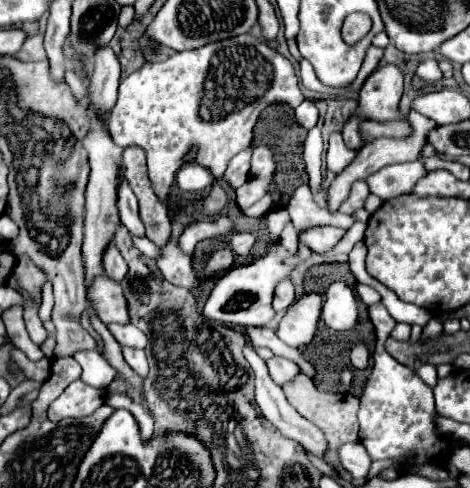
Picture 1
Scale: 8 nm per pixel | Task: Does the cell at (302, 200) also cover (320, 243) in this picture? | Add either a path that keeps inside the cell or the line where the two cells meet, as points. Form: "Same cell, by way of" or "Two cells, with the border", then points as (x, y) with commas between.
Two cells, with the border (298, 235), (300, 233), (303, 233), (305, 230), (316, 228), (319, 226), (334, 226), (344, 228), (346, 231)

